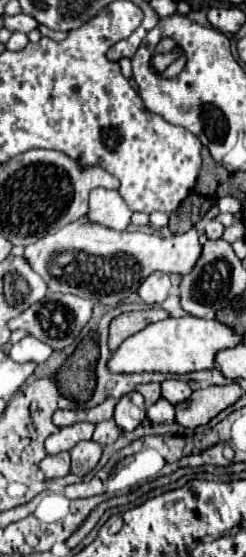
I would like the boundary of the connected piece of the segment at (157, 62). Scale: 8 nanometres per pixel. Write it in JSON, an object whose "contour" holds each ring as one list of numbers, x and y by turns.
{"contour":[[174,49,172,53,168,53,168,55,154,55,154,59,152,59,152,65,154,65,154,69,158,71,158,73,162,73,176,57,180,55,180,51,178,49]]}

